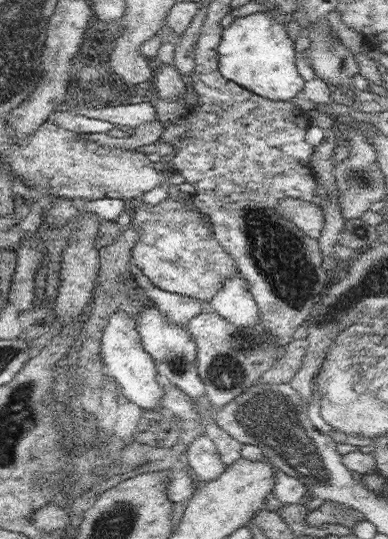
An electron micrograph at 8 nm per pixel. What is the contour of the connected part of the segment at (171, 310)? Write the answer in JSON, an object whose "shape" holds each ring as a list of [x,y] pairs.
{"shape":[[[132,264],[131,273],[135,276],[139,287],[146,292],[153,306],[157,306],[171,324],[186,326],[191,319],[207,309],[206,306],[201,304],[201,300],[160,290],[153,286],[141,272],[140,268]]]}

